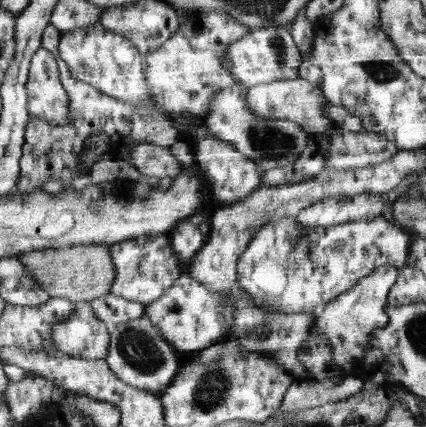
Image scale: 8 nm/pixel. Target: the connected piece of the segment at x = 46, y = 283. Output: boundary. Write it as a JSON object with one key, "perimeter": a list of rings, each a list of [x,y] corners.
{"perimeter":[[[107,244],[36,250],[22,253],[20,258],[26,269],[34,274],[34,278],[38,279],[38,283],[52,297],[69,298],[76,302],[90,303],[92,300],[108,295],[118,273]]]}

